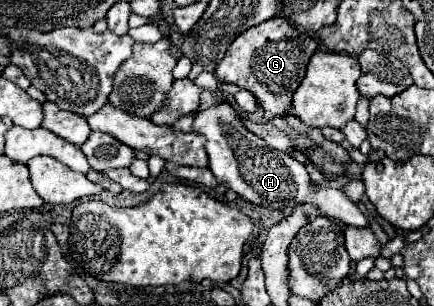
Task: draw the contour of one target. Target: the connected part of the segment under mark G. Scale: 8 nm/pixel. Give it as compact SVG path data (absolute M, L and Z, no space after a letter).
M275 16L257 28L249 28L233 40L225 58L217 64L215 76L221 82L237 84L255 94L267 114L287 114L291 110L291 96L305 76L309 58L317 50L317 40L299 32L283 16Z

